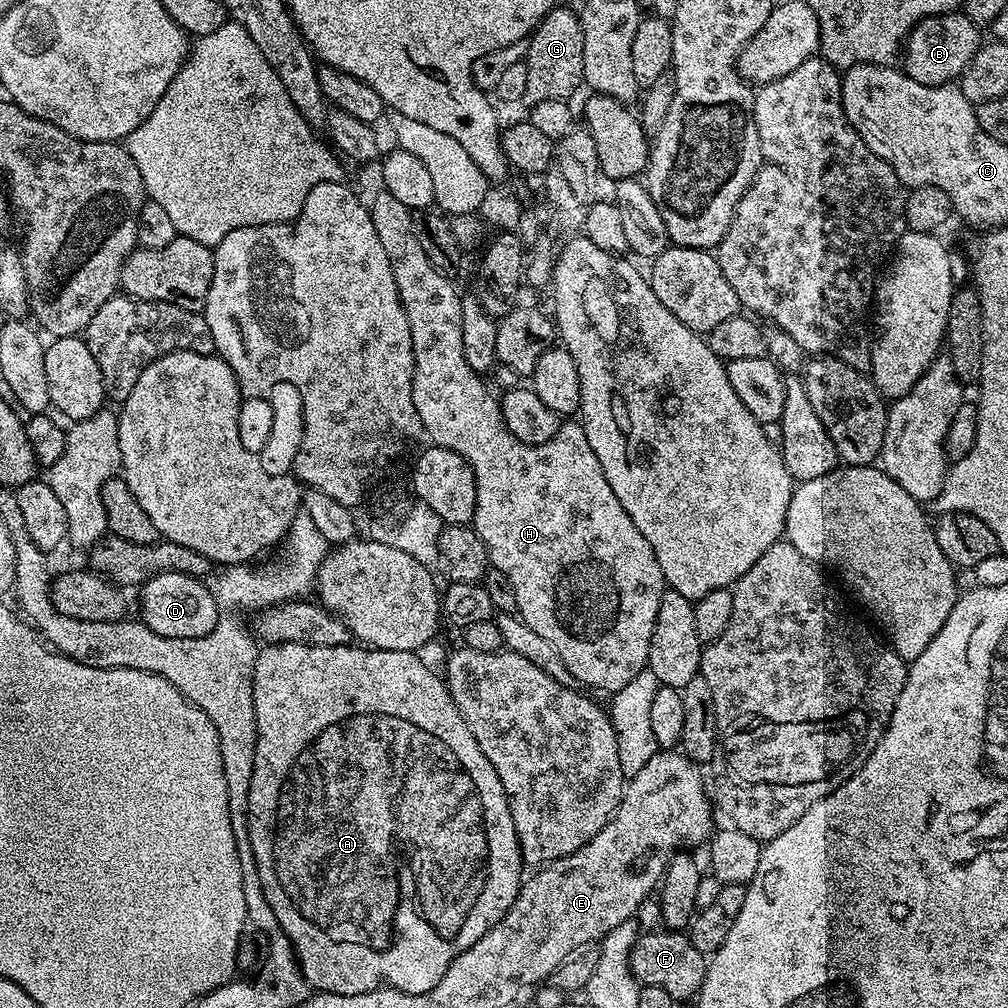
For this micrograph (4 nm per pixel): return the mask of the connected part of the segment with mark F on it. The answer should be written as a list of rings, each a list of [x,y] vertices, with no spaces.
[[[648,930],[637,936],[628,965],[641,985],[660,986],[675,1002],[691,1001],[708,973],[705,953],[694,950],[687,935],[680,930]]]

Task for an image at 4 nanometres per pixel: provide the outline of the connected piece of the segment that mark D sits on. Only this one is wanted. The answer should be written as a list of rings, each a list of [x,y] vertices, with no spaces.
[[[177,571],[155,575],[139,589],[141,621],[162,637],[204,637],[217,624],[220,611],[213,591],[203,584],[197,577],[178,574]]]

